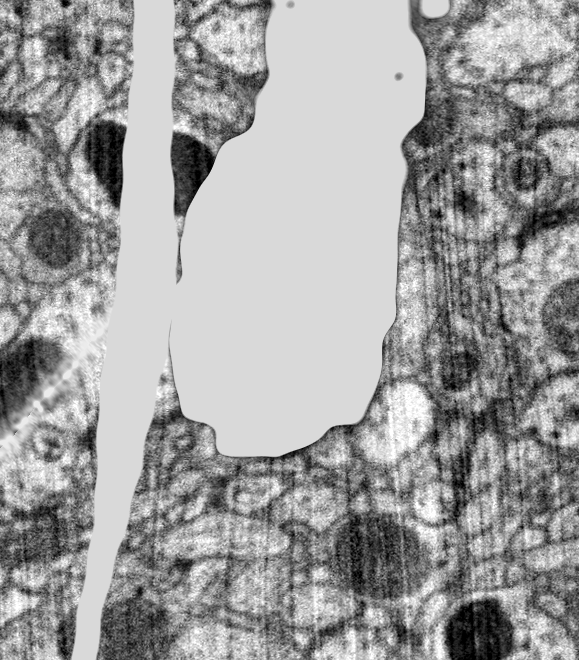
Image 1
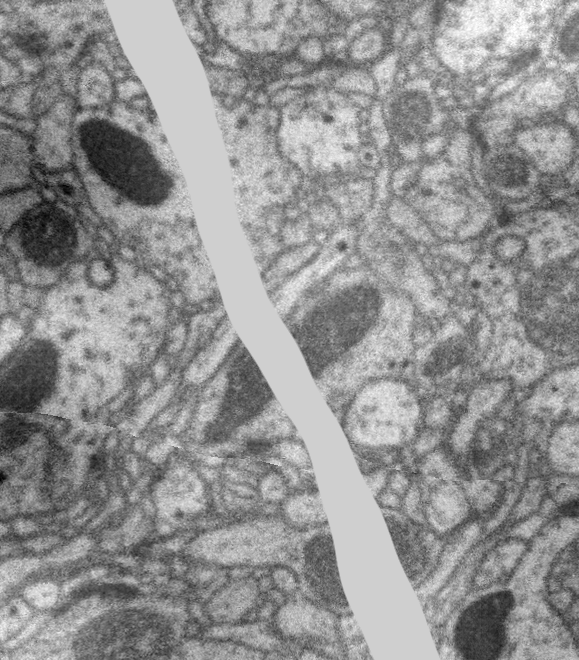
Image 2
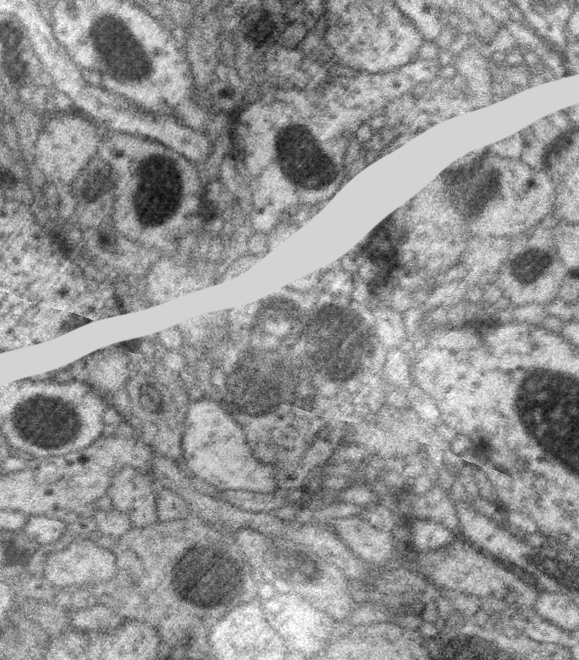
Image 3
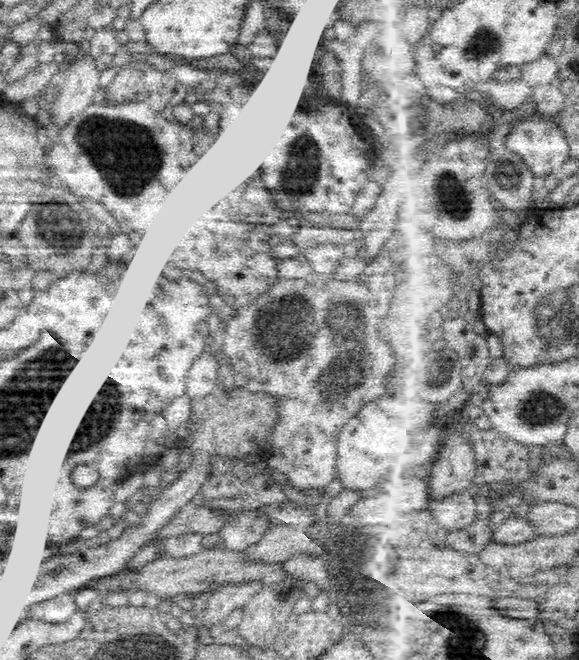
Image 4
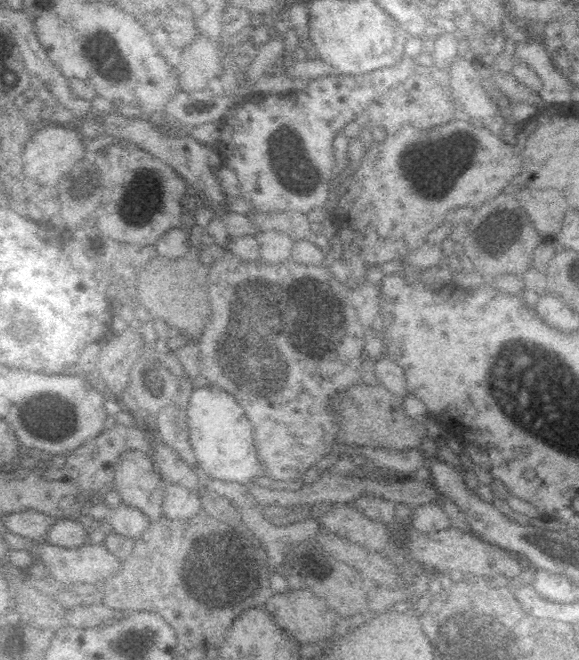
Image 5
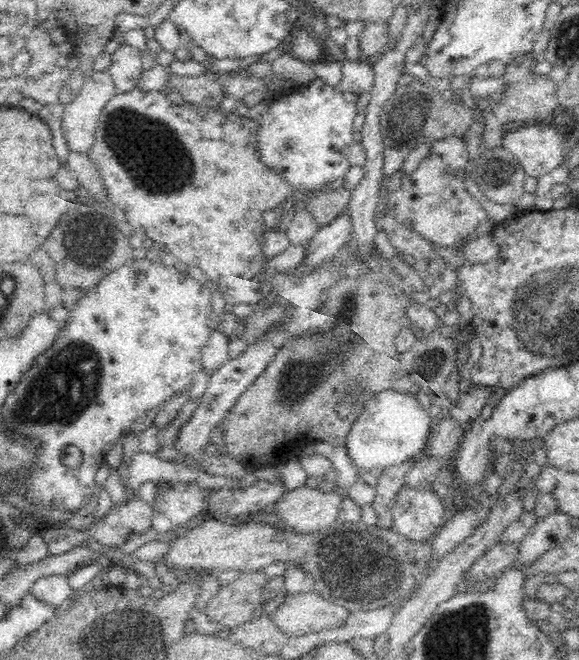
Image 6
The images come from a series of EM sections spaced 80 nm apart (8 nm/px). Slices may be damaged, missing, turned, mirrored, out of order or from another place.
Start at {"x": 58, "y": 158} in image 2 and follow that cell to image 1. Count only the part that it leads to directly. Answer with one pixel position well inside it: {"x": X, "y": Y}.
{"x": 88, "y": 101}

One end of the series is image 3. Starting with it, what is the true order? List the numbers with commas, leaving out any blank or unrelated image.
3, 5, 4, 1, 6, 2

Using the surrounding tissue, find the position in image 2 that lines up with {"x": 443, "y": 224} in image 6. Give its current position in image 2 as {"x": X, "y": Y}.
{"x": 457, "y": 219}

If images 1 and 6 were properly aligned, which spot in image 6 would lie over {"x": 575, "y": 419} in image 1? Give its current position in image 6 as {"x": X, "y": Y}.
{"x": 535, "y": 417}

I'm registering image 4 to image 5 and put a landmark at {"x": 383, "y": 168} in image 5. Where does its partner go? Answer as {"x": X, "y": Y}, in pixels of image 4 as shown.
{"x": 166, "y": 158}

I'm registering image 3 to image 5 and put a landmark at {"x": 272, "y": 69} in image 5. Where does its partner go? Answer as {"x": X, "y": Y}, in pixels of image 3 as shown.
{"x": 280, "y": 60}

